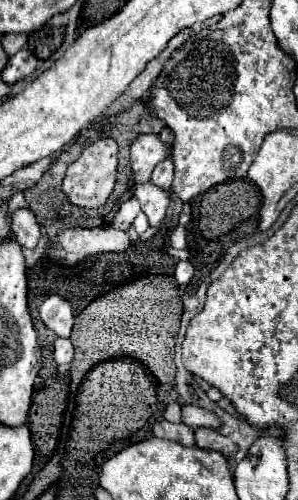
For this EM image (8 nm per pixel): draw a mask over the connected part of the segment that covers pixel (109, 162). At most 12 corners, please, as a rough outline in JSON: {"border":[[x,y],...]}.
{"border":[[93,142],[67,168],[63,194],[99,208],[117,182],[118,144]]}

